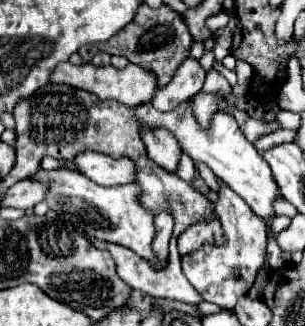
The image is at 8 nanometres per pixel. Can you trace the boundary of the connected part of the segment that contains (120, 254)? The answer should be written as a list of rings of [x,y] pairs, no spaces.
[[[172,236],[170,239],[169,267],[167,267],[163,273],[151,269],[151,267],[147,265],[147,261],[143,261],[141,257],[135,257],[135,253],[131,253],[129,249],[123,249],[123,247],[119,247],[119,245],[109,243],[107,251],[115,257],[119,277],[121,277],[125,283],[129,283],[129,287],[139,289],[139,291],[143,291],[143,293],[147,293],[147,295],[151,295],[151,297],[165,297],[165,299],[175,299],[175,301],[183,301],[183,303],[189,303],[189,305],[197,305],[197,303],[201,303],[203,299],[199,299],[199,293],[195,293],[195,289],[191,289],[191,283],[187,281],[187,277],[185,277],[183,271],[181,271],[181,255],[178,252],[177,241],[178,237],[176,236]]]

